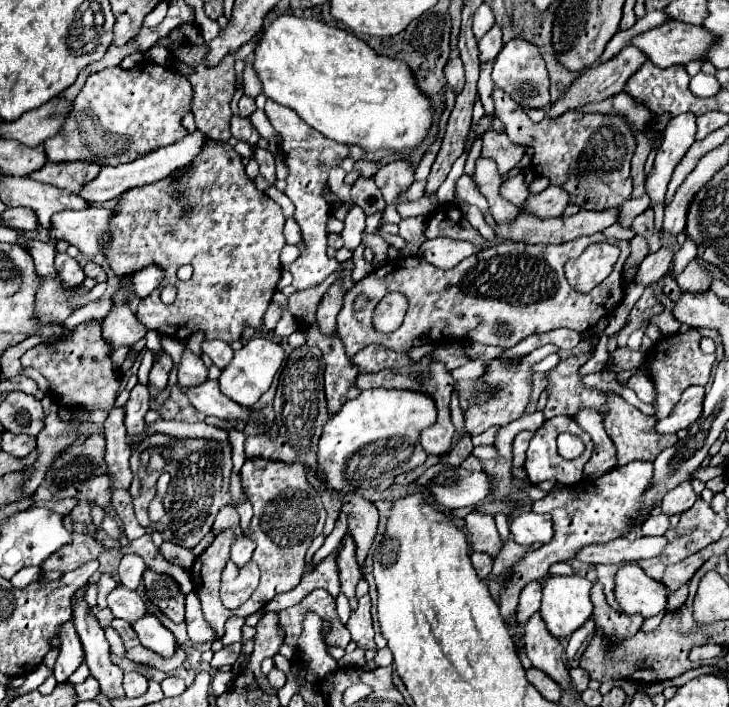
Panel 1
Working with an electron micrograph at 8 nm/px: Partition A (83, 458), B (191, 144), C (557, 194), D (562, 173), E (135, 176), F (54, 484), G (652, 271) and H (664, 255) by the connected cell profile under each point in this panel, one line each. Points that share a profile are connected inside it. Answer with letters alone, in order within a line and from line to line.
A F
B E
C
D
G H

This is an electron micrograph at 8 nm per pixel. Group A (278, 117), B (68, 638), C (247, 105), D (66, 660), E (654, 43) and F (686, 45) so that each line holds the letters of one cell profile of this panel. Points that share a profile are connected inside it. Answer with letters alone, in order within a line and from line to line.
A
B D
C
E F

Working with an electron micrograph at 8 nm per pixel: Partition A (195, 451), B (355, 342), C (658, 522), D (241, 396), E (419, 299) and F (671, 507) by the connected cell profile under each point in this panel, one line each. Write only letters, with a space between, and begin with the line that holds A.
A
B E
C
D
F

